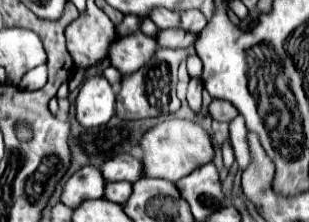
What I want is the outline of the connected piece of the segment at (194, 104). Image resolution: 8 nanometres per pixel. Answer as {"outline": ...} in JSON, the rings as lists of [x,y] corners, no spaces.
{"outline":[[[193,77],[187,89],[187,101],[193,111],[201,109],[201,93],[203,93],[203,81],[199,77]]]}

